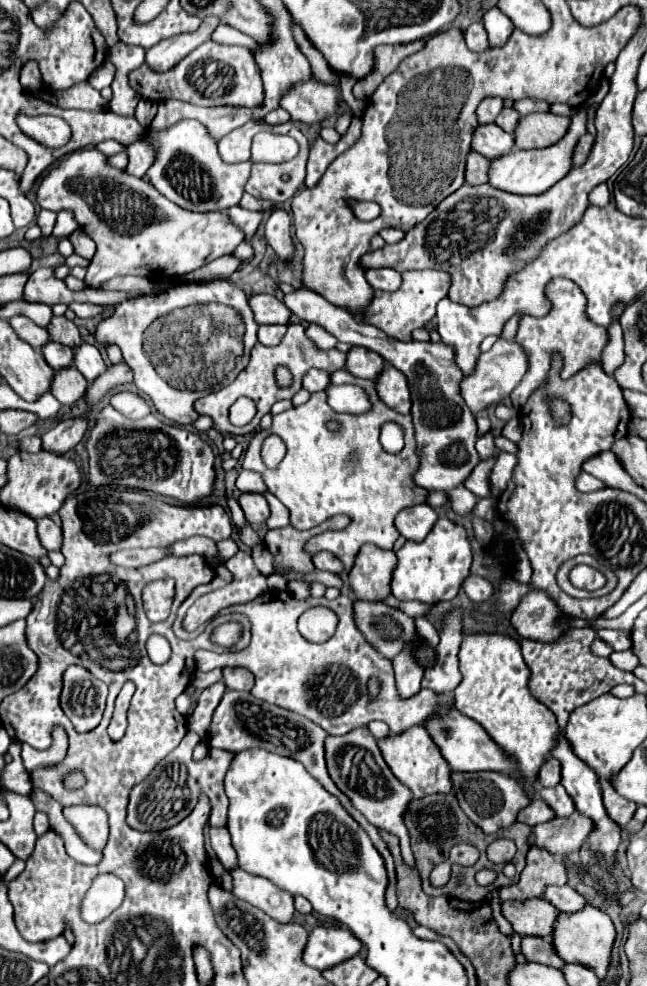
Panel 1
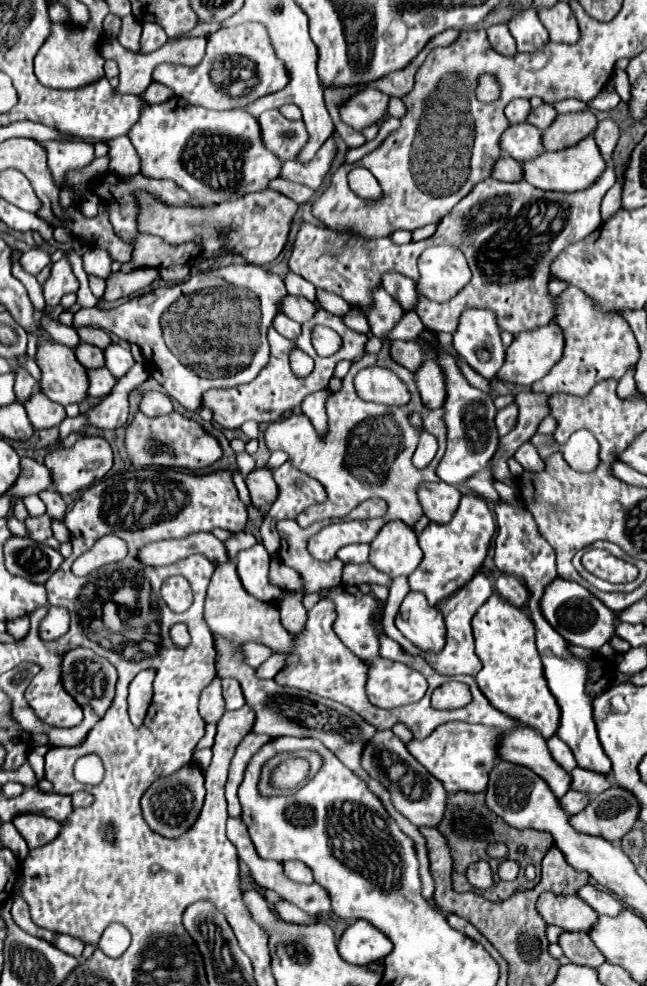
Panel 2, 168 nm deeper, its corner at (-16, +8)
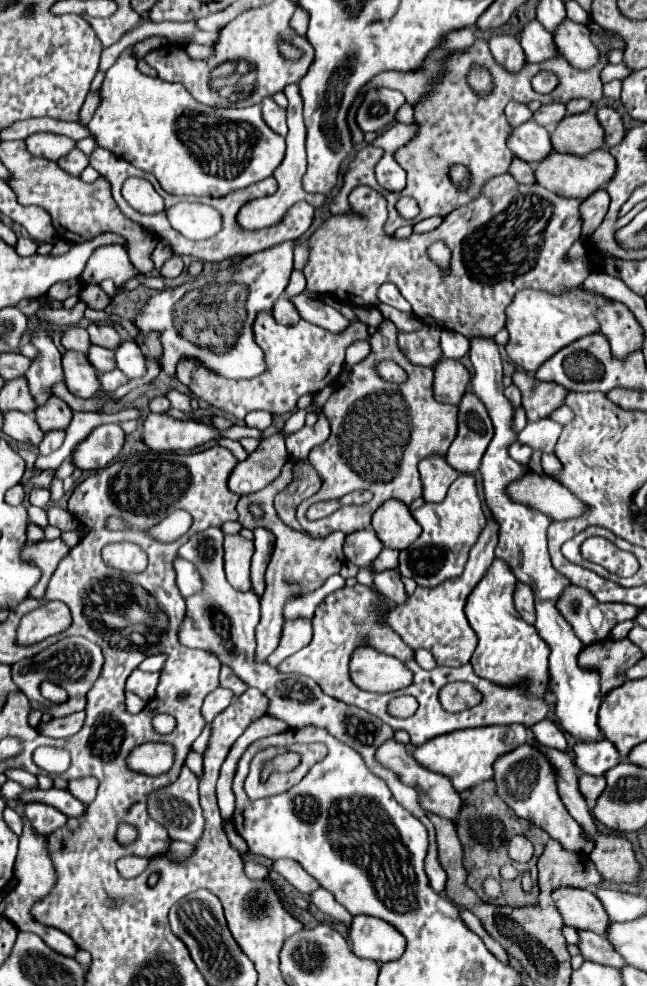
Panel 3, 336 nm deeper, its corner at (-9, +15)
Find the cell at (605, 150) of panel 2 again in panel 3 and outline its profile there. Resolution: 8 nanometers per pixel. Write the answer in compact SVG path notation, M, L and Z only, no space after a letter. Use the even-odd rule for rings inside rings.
M599 108L597 118L599 118L601 126L605 128L605 147L611 148L619 144L627 132L619 112L615 112L613 108Z

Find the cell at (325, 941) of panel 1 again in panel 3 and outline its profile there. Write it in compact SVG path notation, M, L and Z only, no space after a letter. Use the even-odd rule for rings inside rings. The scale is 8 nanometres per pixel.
M355 916L349 938L353 942L353 952L359 958L369 958L375 962L391 962L403 956L405 938L397 928L383 922L381 918Z

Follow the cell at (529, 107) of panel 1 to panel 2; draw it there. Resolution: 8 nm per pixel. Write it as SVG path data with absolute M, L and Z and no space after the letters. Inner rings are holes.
M564 99L560 103L552 103L552 107L558 111L558 113L574 113L574 111L584 111L588 109L586 103L578 101L578 99Z

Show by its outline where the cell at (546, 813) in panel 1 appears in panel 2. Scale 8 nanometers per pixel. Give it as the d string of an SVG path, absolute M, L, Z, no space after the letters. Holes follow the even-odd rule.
M570 789L570 791L568 791L564 797L560 797L558 801L560 801L560 807L562 807L566 813L576 815L578 811L582 811L582 809L586 807L586 803L588 803L588 795Z

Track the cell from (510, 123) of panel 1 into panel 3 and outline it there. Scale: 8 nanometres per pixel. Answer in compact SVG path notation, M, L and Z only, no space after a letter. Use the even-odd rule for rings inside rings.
M545 104L545 106L541 106L541 108L533 114L533 120L535 120L539 126L553 128L555 124L559 124L559 122L563 120L565 114L567 114L565 104Z

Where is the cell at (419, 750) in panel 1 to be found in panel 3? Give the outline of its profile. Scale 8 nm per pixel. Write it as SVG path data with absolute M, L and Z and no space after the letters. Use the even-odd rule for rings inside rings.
M523 724L513 726L487 726L487 728L467 728L453 734L443 734L437 738L431 738L429 742L413 748L413 758L427 770L443 774L451 778L453 786L463 792L467 788L473 788L485 780L493 778L493 762L515 750L517 746L525 744L529 740L529 730Z

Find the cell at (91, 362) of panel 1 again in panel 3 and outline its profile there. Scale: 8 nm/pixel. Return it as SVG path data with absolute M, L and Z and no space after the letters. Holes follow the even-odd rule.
M127 340L117 348L115 360L117 360L117 368L129 378L143 378L147 372L147 358L141 346L133 340Z

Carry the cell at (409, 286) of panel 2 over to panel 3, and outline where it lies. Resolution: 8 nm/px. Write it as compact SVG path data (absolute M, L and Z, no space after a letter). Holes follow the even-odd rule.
M383 284L379 288L379 302L385 302L389 306L395 306L403 312L411 312L411 304L401 296L399 288L395 284Z

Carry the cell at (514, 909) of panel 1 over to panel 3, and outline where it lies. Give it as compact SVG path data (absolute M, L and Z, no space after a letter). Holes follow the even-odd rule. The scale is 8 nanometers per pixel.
M557 888L553 892L553 900L559 912L563 914L567 926L575 926L579 930L591 930L605 936L605 928L609 928L609 916L601 900L591 890Z

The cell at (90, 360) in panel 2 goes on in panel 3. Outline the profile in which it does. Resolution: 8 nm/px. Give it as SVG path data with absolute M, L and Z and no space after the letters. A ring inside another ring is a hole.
M91 346L91 350L87 352L87 358L97 368L97 372L111 372L117 368L117 364L113 360L113 350Z

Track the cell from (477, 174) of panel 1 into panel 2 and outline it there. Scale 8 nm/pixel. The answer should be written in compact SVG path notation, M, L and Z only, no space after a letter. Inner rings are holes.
M502 155L496 161L496 167L492 167L492 177L498 181L518 181L522 179L522 167L510 155Z

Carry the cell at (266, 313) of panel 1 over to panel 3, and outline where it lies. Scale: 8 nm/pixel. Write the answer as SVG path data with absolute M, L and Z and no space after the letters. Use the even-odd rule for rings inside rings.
M309 294L295 296L293 304L297 306L303 320L307 320L315 326L321 326L329 332L343 332L349 326L349 320L339 310L335 310L333 306L325 304L319 298L313 298Z

